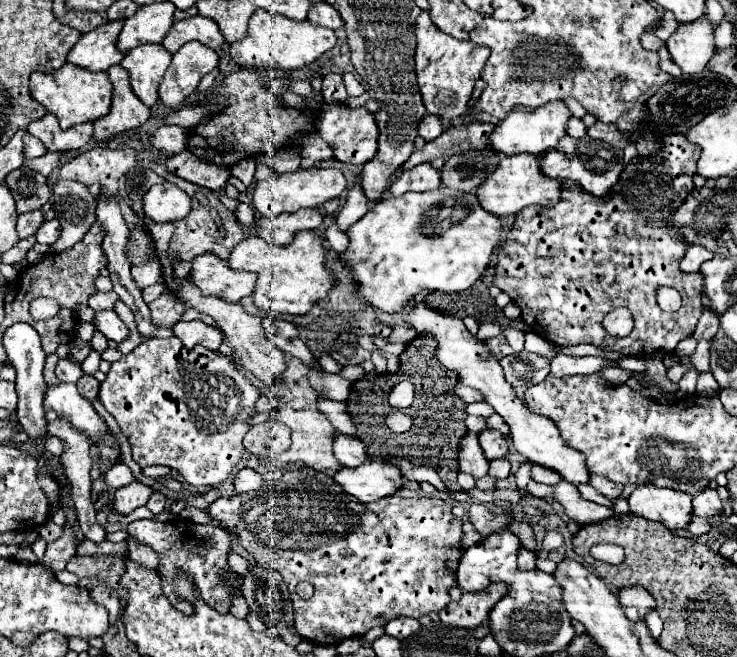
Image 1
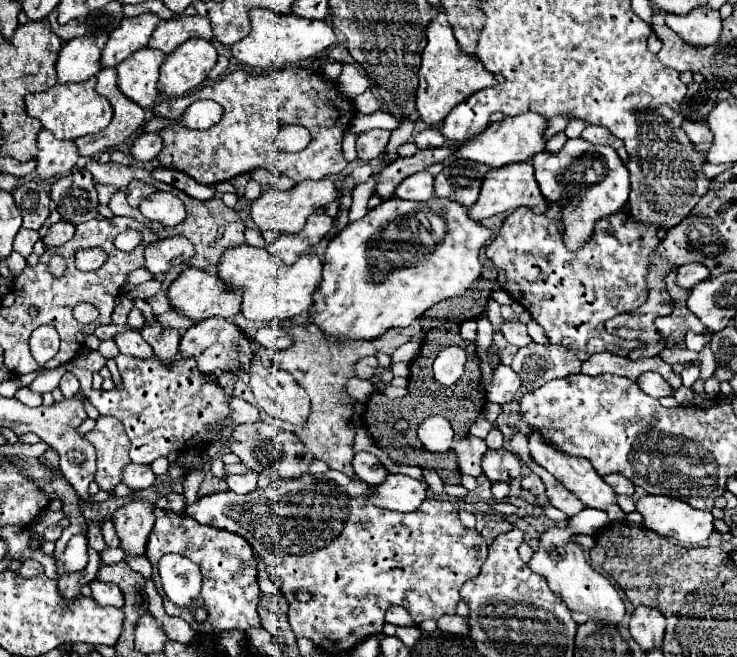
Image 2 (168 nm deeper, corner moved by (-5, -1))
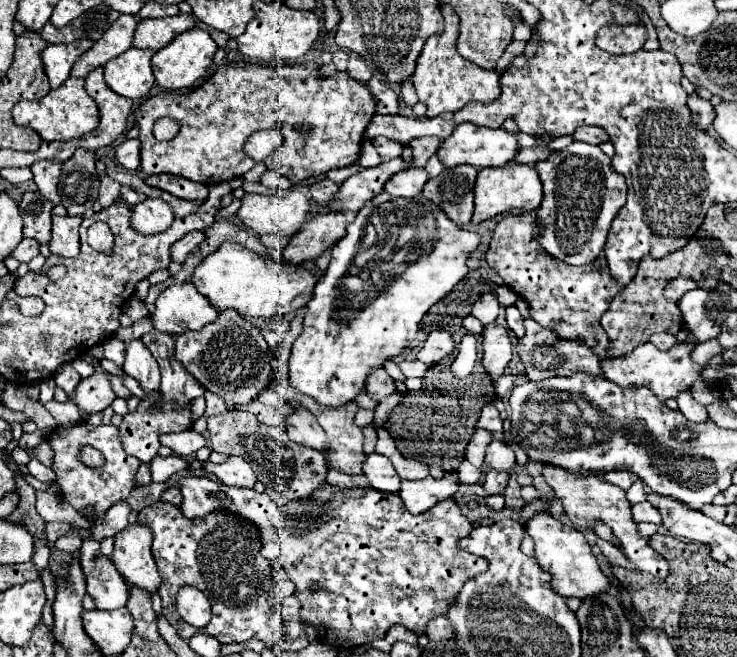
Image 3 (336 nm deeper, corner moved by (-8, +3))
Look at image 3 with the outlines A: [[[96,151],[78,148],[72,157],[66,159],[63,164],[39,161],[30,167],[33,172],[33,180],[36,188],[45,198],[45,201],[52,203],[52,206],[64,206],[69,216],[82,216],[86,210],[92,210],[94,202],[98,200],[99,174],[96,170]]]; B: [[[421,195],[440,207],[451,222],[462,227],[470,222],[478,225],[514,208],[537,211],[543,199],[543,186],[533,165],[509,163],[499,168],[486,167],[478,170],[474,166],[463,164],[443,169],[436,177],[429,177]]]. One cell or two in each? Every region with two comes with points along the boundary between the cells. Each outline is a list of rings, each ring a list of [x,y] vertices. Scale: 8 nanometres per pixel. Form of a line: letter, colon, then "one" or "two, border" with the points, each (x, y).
A: two, border (61, 165), (56, 185), (56, 191), (61, 204)
B: two, border (479, 170), (473, 185), (474, 199), (471, 221)

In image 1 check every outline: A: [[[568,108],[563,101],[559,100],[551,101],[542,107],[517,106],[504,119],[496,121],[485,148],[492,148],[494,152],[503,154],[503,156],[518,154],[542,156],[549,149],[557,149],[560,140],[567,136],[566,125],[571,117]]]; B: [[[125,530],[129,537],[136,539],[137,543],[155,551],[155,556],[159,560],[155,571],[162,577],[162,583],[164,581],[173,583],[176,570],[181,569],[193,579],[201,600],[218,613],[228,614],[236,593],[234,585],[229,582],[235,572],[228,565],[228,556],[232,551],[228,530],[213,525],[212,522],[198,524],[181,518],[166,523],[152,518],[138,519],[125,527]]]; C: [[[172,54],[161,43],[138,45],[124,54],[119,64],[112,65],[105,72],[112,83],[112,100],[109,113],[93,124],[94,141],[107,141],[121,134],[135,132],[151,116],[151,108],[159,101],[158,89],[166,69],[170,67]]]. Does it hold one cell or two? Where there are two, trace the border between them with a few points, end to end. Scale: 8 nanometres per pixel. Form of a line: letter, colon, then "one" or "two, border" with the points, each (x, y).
A: one
B: one
C: two, border (119, 63), (128, 74), (131, 91), (150, 108)

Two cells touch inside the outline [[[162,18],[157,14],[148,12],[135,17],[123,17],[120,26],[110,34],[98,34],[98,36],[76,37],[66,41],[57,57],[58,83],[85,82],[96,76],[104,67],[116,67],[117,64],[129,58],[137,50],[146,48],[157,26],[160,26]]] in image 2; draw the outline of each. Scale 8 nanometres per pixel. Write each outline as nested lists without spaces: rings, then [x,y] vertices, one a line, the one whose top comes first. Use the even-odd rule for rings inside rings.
[[[148,12],[135,17],[123,17],[120,26],[110,32],[101,54],[101,66],[116,67],[137,50],[146,48],[162,18]]]
[[[110,34],[76,37],[66,41],[57,57],[58,83],[85,82],[96,76],[101,66],[101,54]]]

